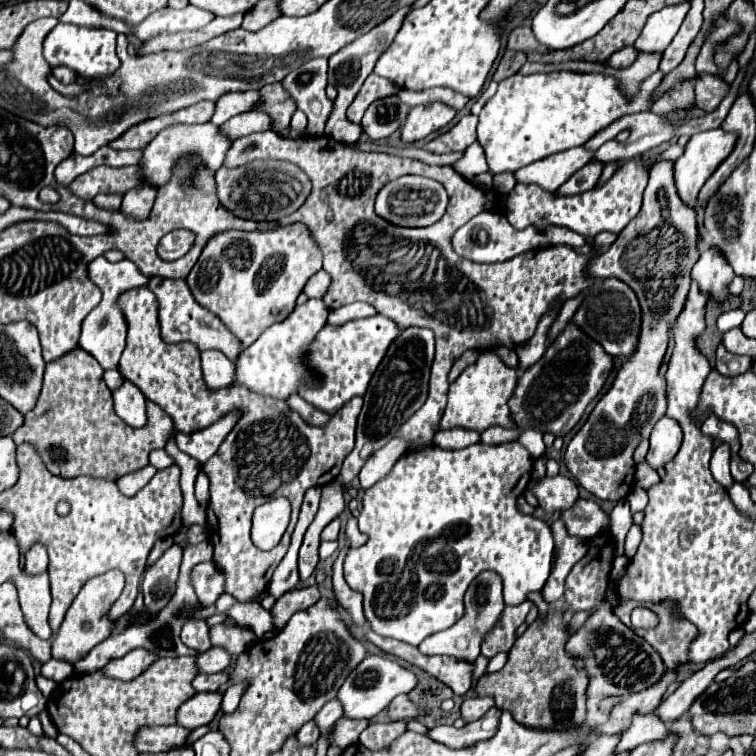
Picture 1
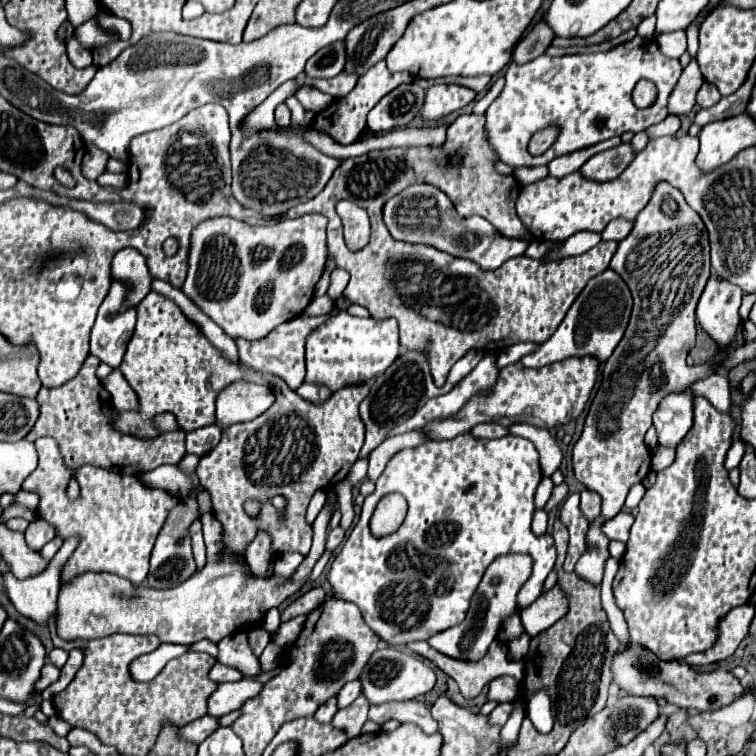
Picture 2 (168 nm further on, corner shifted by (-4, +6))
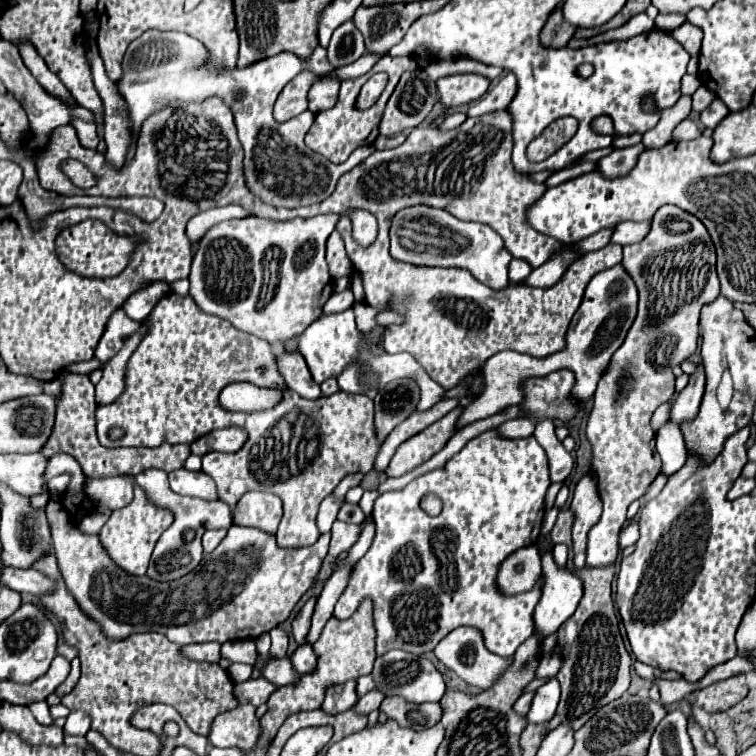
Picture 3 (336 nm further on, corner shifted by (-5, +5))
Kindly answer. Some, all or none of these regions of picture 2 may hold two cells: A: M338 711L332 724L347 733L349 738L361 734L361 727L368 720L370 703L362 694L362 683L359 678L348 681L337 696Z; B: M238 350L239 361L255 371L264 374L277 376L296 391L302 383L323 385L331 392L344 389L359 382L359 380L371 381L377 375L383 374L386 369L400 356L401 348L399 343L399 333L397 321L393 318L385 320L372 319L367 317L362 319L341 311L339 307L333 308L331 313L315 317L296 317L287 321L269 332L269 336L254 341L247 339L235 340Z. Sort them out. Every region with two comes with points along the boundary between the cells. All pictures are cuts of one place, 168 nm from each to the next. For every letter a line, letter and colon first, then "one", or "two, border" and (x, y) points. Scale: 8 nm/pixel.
A: two, border (362, 694), (347, 706), (338, 709)
B: two, border (339, 310), (318, 325), (306, 337), (304, 345), (305, 381)

